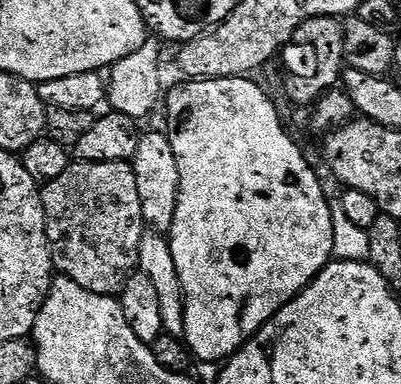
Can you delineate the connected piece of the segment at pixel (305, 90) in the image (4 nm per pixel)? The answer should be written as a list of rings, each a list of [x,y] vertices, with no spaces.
[[[314,17],[301,27],[284,44],[281,50],[283,69],[288,77],[283,81],[283,89],[291,101],[299,105],[310,106],[319,100],[328,89],[336,88],[345,65],[343,55],[343,28],[333,17]]]

